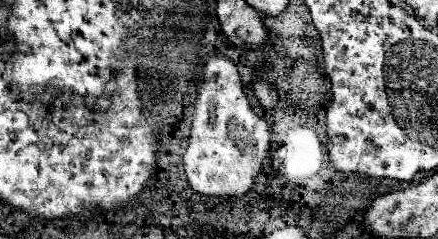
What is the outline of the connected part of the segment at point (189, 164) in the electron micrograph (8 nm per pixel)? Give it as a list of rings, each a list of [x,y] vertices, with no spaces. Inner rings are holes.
[[[220,52],[210,54],[204,64],[202,82],[198,84],[198,98],[194,106],[190,140],[184,152],[184,170],[190,186],[196,192],[202,192],[204,196],[230,196],[230,198],[242,196],[252,188],[254,176],[264,172],[268,162],[270,162],[270,130],[266,120],[258,116],[250,106],[250,100],[248,100],[248,94],[244,92],[244,84],[240,80],[240,72],[236,64]]]

